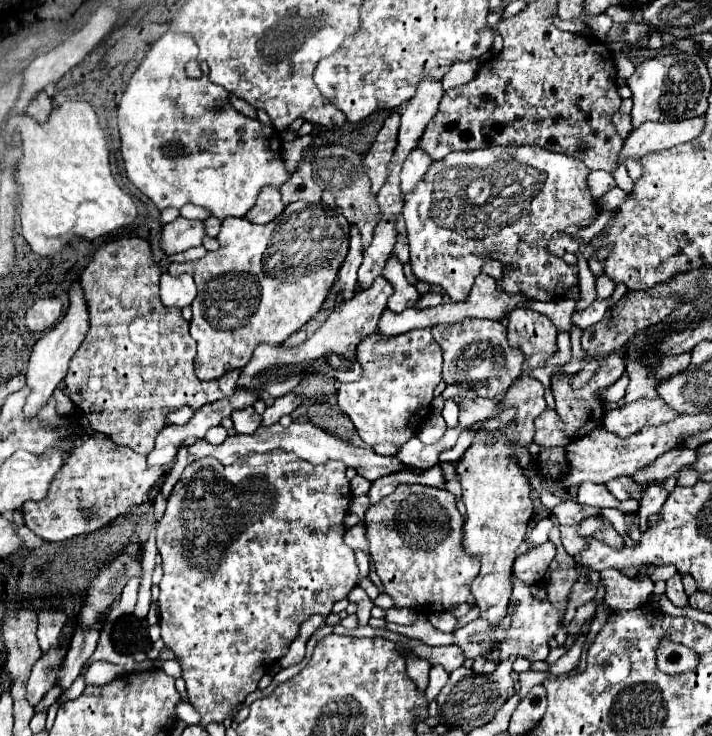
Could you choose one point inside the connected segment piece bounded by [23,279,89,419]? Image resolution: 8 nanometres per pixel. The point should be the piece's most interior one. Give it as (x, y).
(49, 361)

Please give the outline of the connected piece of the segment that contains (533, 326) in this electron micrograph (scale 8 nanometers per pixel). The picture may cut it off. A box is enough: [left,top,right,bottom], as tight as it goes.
[507,309,557,369]

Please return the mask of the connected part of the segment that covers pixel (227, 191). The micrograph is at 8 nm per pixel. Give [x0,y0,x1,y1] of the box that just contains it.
[117,31,289,221]

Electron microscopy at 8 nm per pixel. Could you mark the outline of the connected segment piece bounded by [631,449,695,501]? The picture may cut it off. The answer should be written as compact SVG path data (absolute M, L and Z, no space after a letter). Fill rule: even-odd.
M671 449L671 451L667 451L655 463L639 469L631 477L631 479L635 479L637 485L643 487L643 491L639 495L633 493L633 499L639 501L645 495L645 489L651 485L649 481L655 481L657 485L661 485L663 481L667 481L667 477L673 477L681 467L687 467L693 461L695 461L695 449Z

